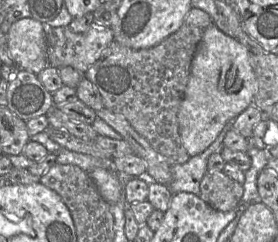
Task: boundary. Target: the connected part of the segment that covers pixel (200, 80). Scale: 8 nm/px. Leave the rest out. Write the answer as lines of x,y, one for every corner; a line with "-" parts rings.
214,23
202,36
193,56
189,80
178,110
178,127
182,143
190,157
210,146
227,122
233,121
253,104
257,78
245,46
222,32

